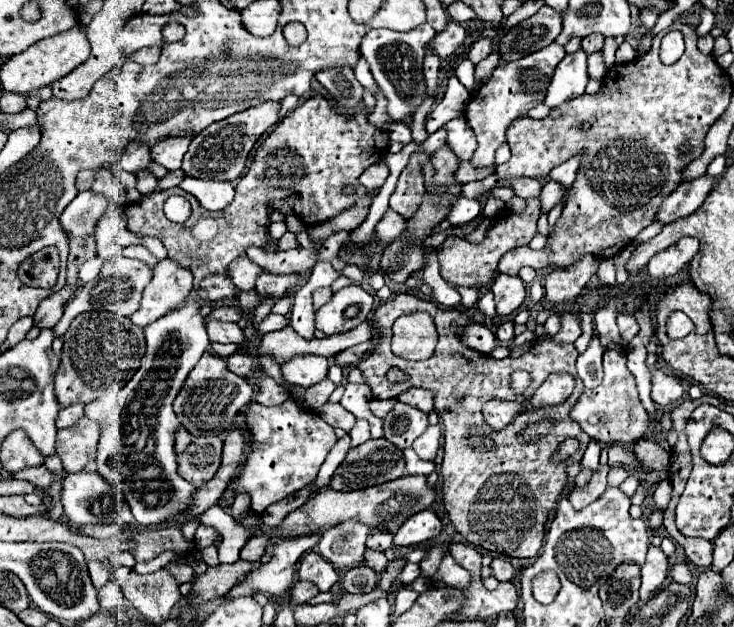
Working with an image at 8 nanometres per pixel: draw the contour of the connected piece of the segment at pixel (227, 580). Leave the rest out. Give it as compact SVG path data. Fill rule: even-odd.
M236 561L232 565L208 567L208 571L192 581L192 593L198 593L198 601L212 601L214 597L224 597L234 583L244 577L254 567L248 561Z

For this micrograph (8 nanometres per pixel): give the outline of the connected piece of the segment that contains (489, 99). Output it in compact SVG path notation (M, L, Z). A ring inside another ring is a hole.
M552 43L552 45L548 45L536 53L530 53L528 57L522 57L520 61L512 61L512 63L504 63L504 65L496 67L492 77L488 79L488 83L484 83L480 89L476 89L472 93L472 99L466 107L464 117L478 137L478 149L472 157L474 167L492 165L494 163L494 151L502 143L506 143L508 125L514 119L524 117L528 113L528 109L532 109L534 105L544 101L552 73L556 69L556 65L564 59L564 55L566 55L564 47L558 43Z

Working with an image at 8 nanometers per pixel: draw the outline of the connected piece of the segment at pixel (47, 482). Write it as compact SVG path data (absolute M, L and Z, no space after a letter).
M40 465L38 469L22 469L22 473L14 473L12 477L14 479L26 479L26 481L30 481L32 485L36 485L40 489L50 487L52 481L54 481L54 475L44 465Z

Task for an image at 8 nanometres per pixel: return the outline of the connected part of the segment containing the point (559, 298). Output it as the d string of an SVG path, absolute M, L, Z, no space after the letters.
M580 257L580 261L576 261L570 267L564 269L554 269L544 283L546 289L546 299L552 305L560 305L564 301L576 299L580 295L580 291L586 287L586 283L592 279L592 275L598 269L600 259L598 257Z

